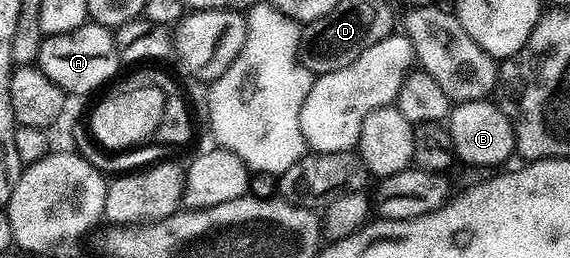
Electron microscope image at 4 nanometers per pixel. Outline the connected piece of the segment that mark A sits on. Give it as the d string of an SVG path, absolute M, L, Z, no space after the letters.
M87 22L68 34L56 34L43 39L36 67L63 92L74 96L86 96L106 84L120 69L114 32L93 22Z

